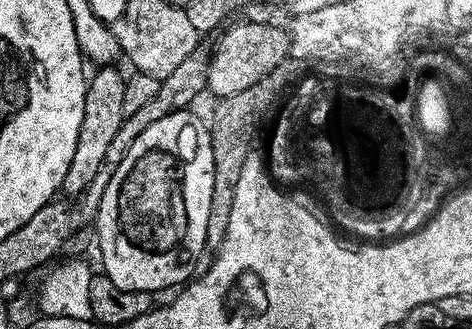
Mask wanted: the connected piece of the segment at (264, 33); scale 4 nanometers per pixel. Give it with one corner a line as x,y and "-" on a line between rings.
238,23
224,31
217,36
218,44
213,44
207,73
209,94
218,99
240,93
240,89
248,89
248,85
256,85
260,77
272,73
292,51
291,36
270,23

